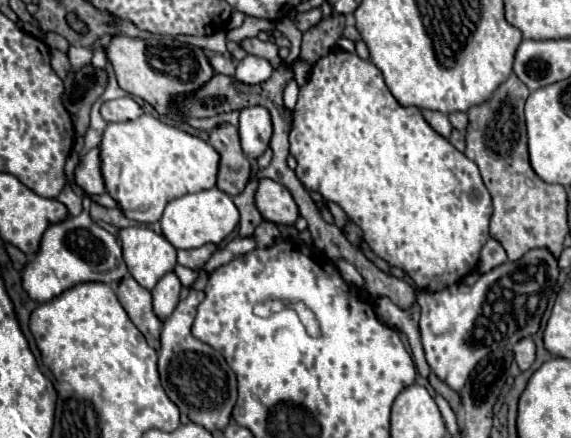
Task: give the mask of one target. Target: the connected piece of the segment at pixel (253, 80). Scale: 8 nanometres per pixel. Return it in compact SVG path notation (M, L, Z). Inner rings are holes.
M245 56L241 62L237 62L235 68L235 80L241 84L261 84L271 76L273 68L267 60L257 56Z

